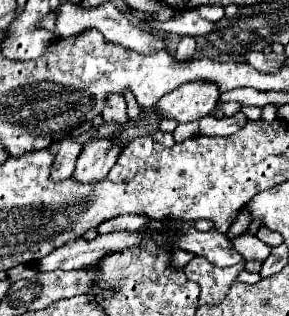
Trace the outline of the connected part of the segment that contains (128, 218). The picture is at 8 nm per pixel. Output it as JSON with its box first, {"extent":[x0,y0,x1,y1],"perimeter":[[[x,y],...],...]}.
{"extent":[98,215,152,233],"perimeter":[[[118,215],[114,219],[104,221],[98,231],[100,233],[112,233],[112,231],[138,231],[142,227],[146,227],[152,219],[148,219],[148,215]]]}

